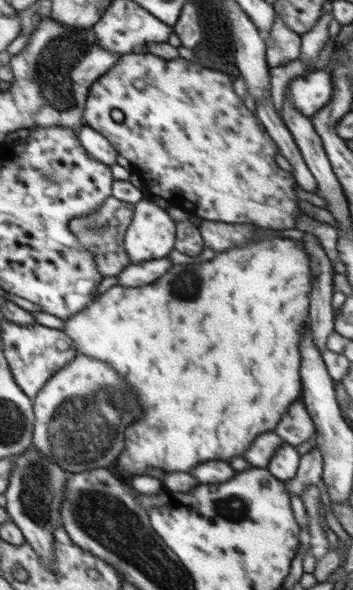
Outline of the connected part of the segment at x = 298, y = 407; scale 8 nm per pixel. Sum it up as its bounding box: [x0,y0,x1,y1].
[274,400,316,446]

